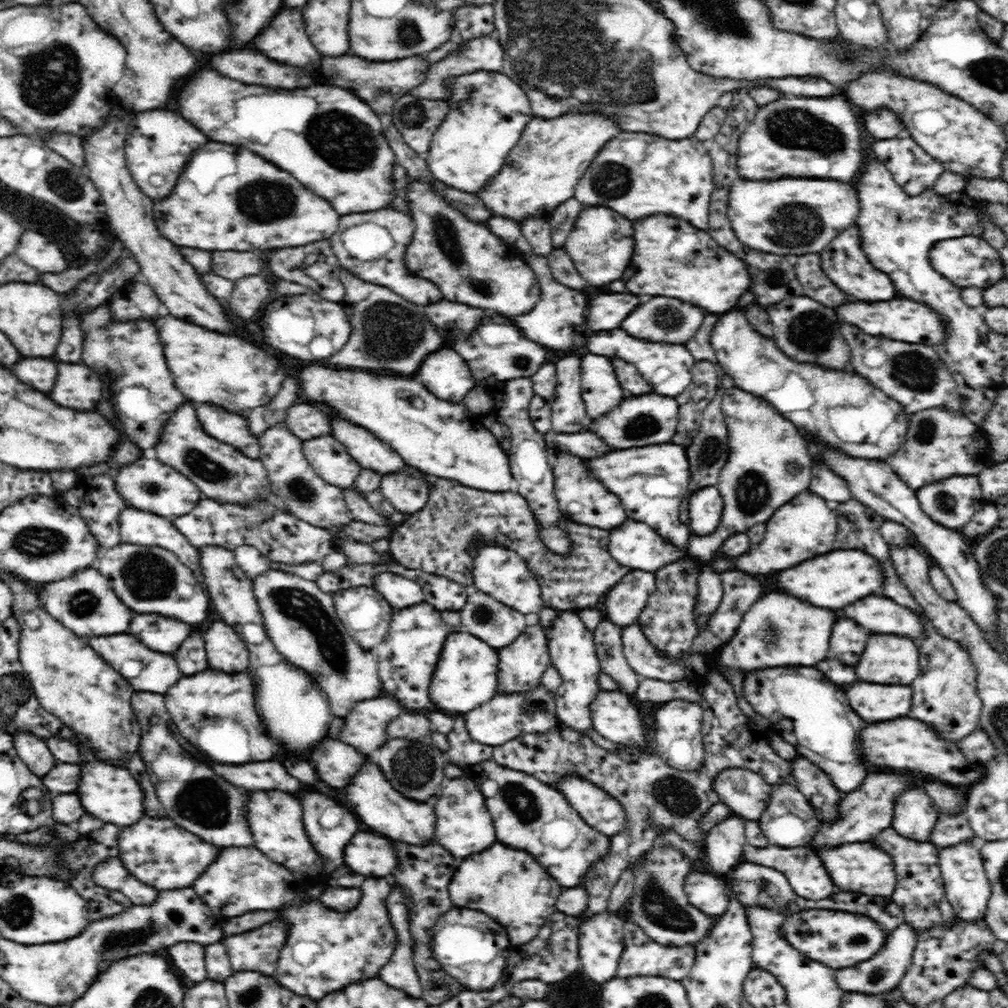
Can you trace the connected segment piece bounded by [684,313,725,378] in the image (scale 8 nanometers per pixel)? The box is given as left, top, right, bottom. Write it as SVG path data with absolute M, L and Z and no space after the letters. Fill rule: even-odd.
M709 313L704 317L700 328L695 332L695 335L684 342L684 346L692 353L692 356L697 362L707 361L714 364L717 374L721 378L725 375L724 370L717 362L716 354L710 344L710 337L714 325L718 322L719 315Z

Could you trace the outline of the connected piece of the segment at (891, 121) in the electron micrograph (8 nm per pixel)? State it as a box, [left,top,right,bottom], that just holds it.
[862,109,908,140]

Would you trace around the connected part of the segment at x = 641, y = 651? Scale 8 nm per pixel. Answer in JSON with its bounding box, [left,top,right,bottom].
[621,622,684,682]

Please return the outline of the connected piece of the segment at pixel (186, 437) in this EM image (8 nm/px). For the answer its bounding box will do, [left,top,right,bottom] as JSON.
[154,402,275,507]

